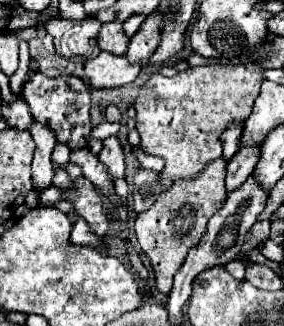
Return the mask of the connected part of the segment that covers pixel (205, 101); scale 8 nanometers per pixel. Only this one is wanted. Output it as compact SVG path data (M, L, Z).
M255 62L239 66L195 66L173 78L153 74L145 86L139 88L135 100L137 132L147 154L165 158L163 182L167 176L171 176L171 180L195 176L209 160L221 156L219 136L233 120L245 120L253 110L253 100L263 82L261 72L263 68Z

